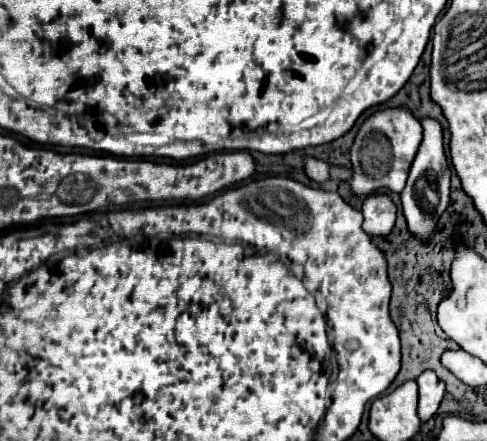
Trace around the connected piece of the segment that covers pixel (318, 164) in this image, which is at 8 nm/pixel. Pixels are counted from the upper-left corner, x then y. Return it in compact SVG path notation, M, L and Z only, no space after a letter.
M307 158L305 162L305 172L313 182L323 184L325 180L329 180L329 166L317 158Z

